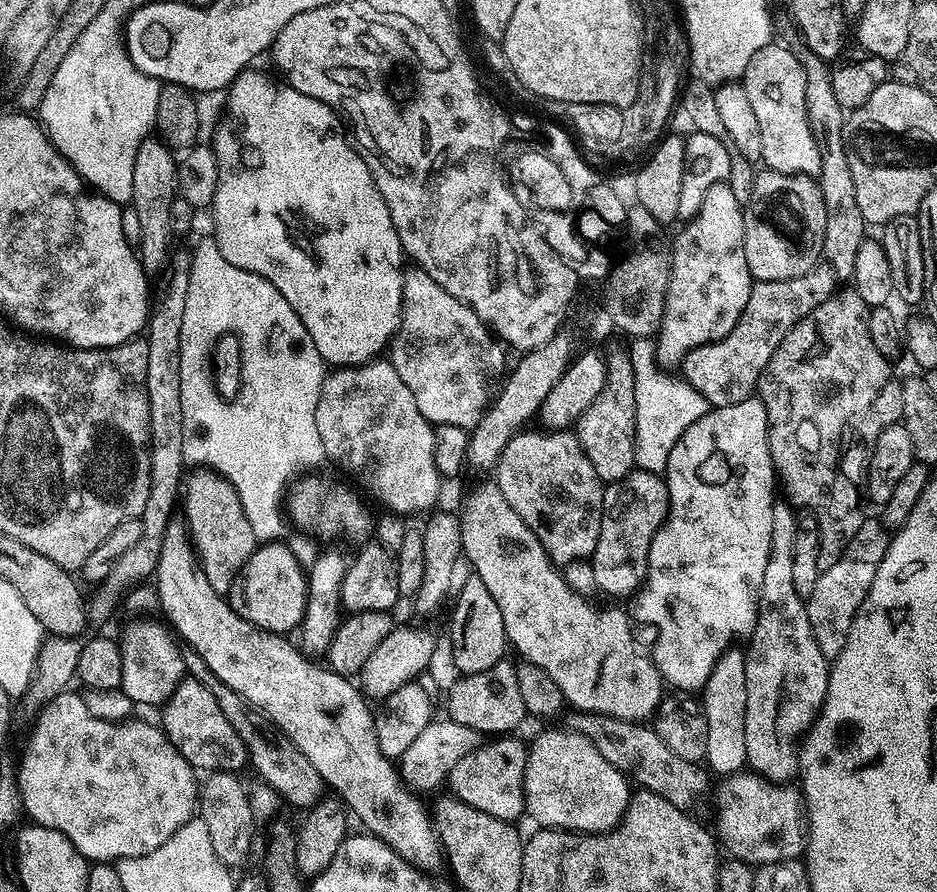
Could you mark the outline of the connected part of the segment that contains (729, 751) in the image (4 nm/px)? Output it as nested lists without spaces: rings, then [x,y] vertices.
[[[729,650],[720,657],[719,662],[714,666],[714,670],[710,674],[710,678],[704,683],[702,689],[702,703],[704,705],[704,713],[706,714],[706,754],[704,760],[706,761],[707,767],[711,769],[713,773],[717,772],[717,777],[723,778],[726,776],[733,775],[745,767],[748,763],[746,758],[746,666],[744,665],[745,653],[743,651],[736,652],[737,650]]]

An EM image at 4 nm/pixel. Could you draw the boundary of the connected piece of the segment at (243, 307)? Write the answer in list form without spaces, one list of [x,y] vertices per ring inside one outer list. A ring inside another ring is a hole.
[[[212,238],[202,241],[196,252],[191,253],[191,258],[190,286],[180,335],[184,458],[189,465],[210,468],[227,478],[242,502],[242,510],[246,510],[250,530],[254,530],[257,541],[276,542],[283,537],[280,536],[284,532],[285,520],[281,512],[282,501],[290,481],[297,475],[296,467],[308,468],[326,460],[322,438],[318,438],[318,422],[314,422],[326,365],[322,354],[318,354],[318,346],[314,346],[314,338],[310,338],[298,314],[290,310],[290,302],[286,302],[286,298],[282,298],[266,278],[238,266],[230,266]],[[256,324],[260,324],[260,340],[256,340]],[[231,328],[236,328],[236,332],[244,336],[244,345],[238,349],[238,370],[244,376],[244,396],[240,396],[240,404],[228,405],[218,394],[214,374],[207,371],[206,366],[209,345],[225,339]]]

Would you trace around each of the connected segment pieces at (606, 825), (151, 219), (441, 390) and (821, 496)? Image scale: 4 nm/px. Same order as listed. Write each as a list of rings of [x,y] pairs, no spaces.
[[[563,726],[548,728],[527,745],[526,774],[524,775],[524,811],[527,819],[537,820],[540,828],[563,828],[569,832],[609,832],[624,819],[630,795],[629,777],[619,772],[582,734],[574,734]]]
[[[158,138],[141,139],[134,154],[130,206],[138,214],[140,263],[143,264],[145,272],[149,274],[160,272],[163,268],[165,271],[170,260],[170,249],[173,247],[171,244],[174,243],[170,226],[170,206],[178,199],[176,161],[177,157],[174,155],[173,149],[164,145]]]
[[[419,266],[409,267],[404,273],[400,329],[392,338],[390,359],[394,370],[398,370],[398,378],[402,378],[410,394],[414,394],[418,410],[422,410],[431,424],[462,426],[469,430],[475,428],[476,423],[484,416],[494,385],[506,372],[505,345],[494,338],[488,325],[478,318],[469,304],[463,304],[458,298],[446,294],[446,290],[442,290],[442,286],[438,286],[438,282],[434,282],[434,278],[430,278],[430,274],[426,274],[426,270]]]
[[[854,290],[833,292],[822,306],[812,311],[810,322],[799,329],[800,341],[795,335],[786,339],[774,350],[764,373],[760,375],[758,399],[766,408],[768,419],[768,445],[772,468],[776,471],[782,496],[793,509],[812,512],[820,527],[820,553],[818,566],[821,572],[830,570],[844,548],[858,534],[858,526],[866,519],[860,509],[861,485],[874,442],[886,426],[901,423],[903,383],[892,380],[893,365],[870,342],[866,302]]]

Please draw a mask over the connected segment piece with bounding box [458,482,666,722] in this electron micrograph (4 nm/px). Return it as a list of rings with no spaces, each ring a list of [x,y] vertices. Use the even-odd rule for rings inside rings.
[[[495,482],[474,485],[464,500],[464,509],[459,509],[458,515],[464,547],[463,559],[472,563],[471,571],[482,578],[482,583],[486,590],[490,590],[494,602],[498,602],[509,645],[513,649],[516,647],[522,656],[520,658],[550,674],[565,701],[569,705],[572,703],[573,709],[597,712],[623,720],[647,721],[655,713],[666,688],[651,655],[644,653],[643,656],[632,637],[634,624],[629,613],[627,616],[620,608],[595,608],[588,604],[592,602],[573,590],[564,581],[557,565],[548,557],[542,542],[538,542],[530,526],[526,526],[526,522],[522,522],[518,514],[514,514],[506,498],[502,498],[502,490],[498,490]]]

